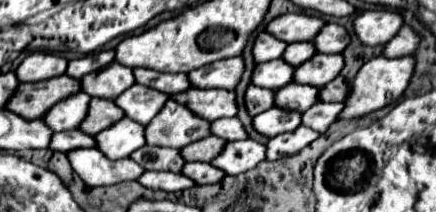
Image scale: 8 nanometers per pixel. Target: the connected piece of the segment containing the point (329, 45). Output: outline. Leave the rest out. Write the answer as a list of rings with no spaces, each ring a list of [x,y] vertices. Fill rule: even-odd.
[[[325,24],[313,40],[319,54],[339,54],[349,44],[349,36],[339,24]]]

